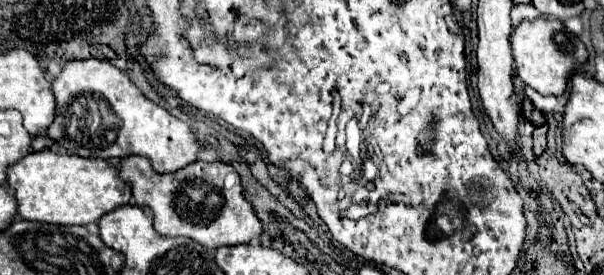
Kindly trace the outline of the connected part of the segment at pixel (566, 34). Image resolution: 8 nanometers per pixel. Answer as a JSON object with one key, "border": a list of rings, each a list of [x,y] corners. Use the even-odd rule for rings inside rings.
{"border":[[[538,17],[534,21],[522,21],[512,33],[512,53],[516,75],[536,89],[540,95],[562,95],[566,91],[570,75],[588,61],[588,51],[580,37],[570,33],[562,21]]]}

